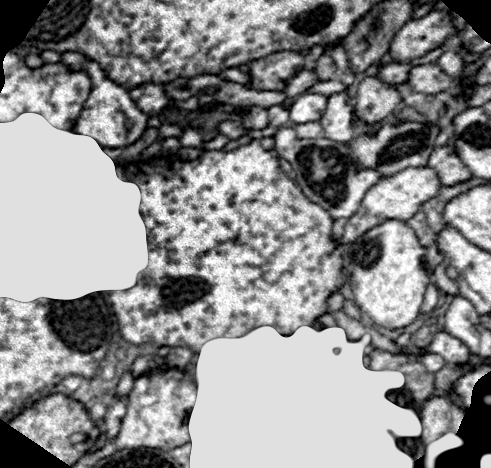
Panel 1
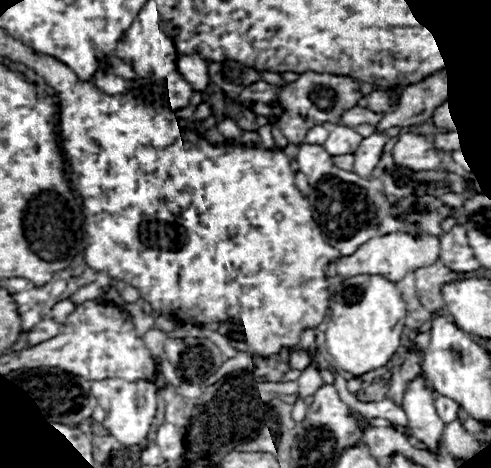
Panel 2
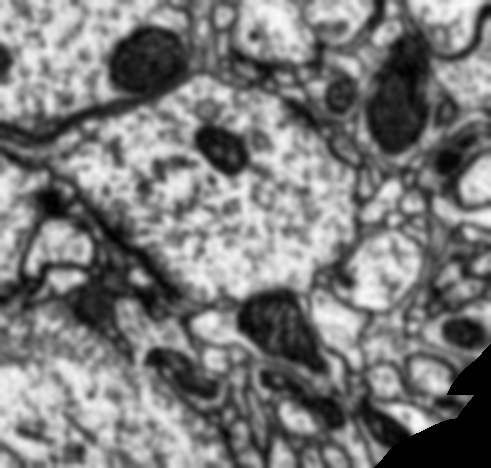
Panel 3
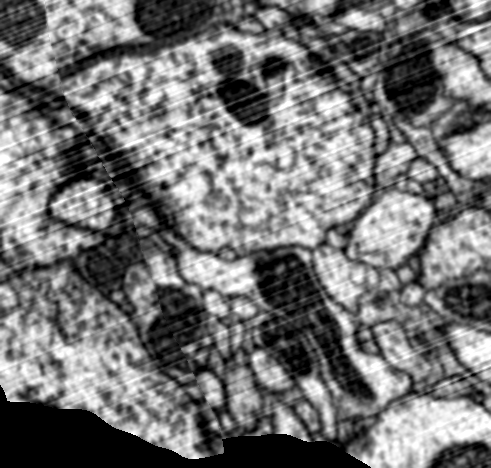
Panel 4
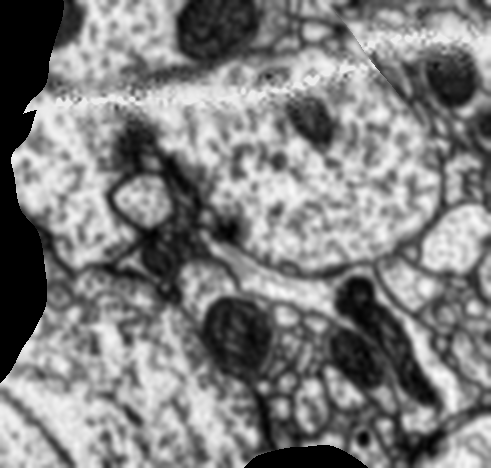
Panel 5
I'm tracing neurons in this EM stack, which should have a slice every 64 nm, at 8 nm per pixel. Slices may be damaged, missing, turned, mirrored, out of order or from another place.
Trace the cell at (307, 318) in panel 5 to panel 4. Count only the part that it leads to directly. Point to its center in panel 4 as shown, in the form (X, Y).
(241, 309)

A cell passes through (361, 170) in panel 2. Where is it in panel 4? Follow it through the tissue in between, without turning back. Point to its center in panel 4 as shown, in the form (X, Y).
(237, 328)

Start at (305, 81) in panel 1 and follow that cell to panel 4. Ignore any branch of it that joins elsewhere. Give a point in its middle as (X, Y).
(216, 362)

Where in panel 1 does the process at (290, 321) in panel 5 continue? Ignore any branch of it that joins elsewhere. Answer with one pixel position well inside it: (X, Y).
(310, 107)

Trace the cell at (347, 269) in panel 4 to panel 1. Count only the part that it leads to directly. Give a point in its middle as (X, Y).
(402, 196)

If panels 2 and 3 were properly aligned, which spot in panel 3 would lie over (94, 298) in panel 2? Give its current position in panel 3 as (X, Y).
(229, 53)

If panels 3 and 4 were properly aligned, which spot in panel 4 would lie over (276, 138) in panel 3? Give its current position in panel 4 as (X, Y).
(293, 90)

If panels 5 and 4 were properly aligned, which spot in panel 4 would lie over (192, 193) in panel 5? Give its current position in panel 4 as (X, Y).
(128, 175)

